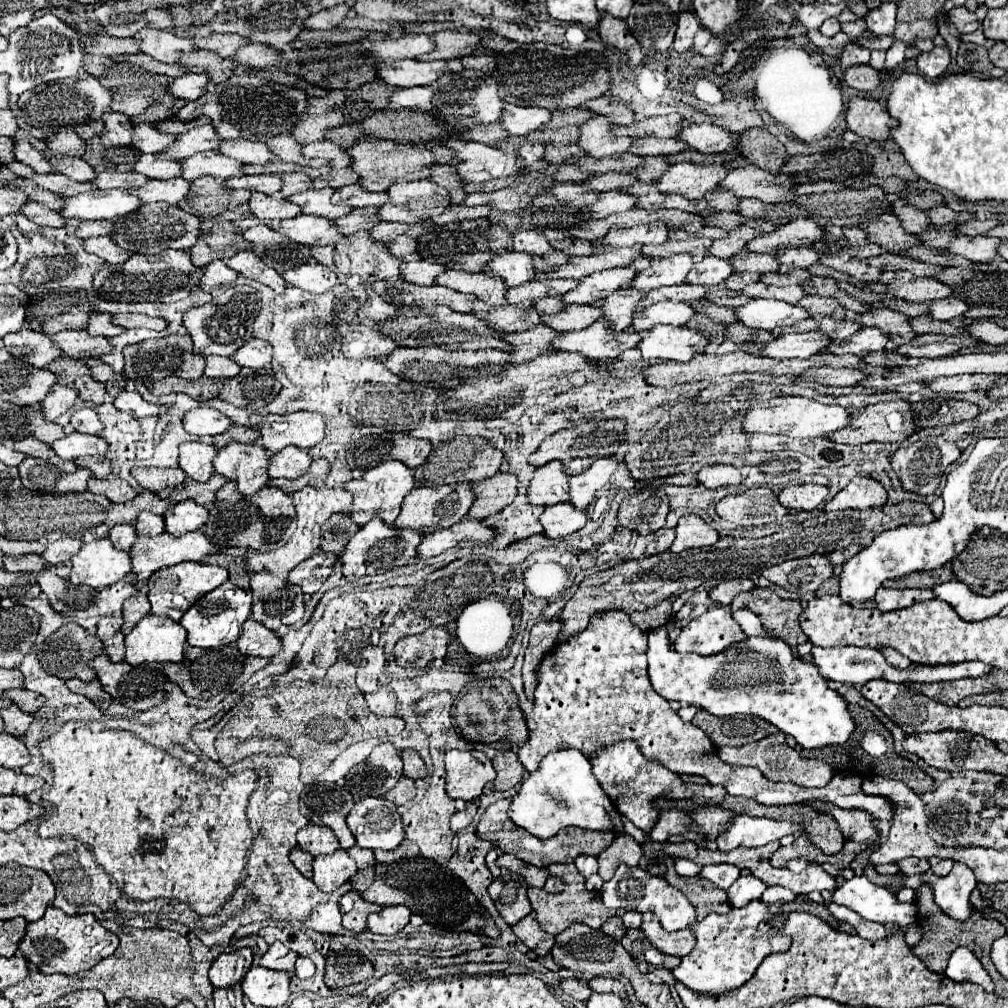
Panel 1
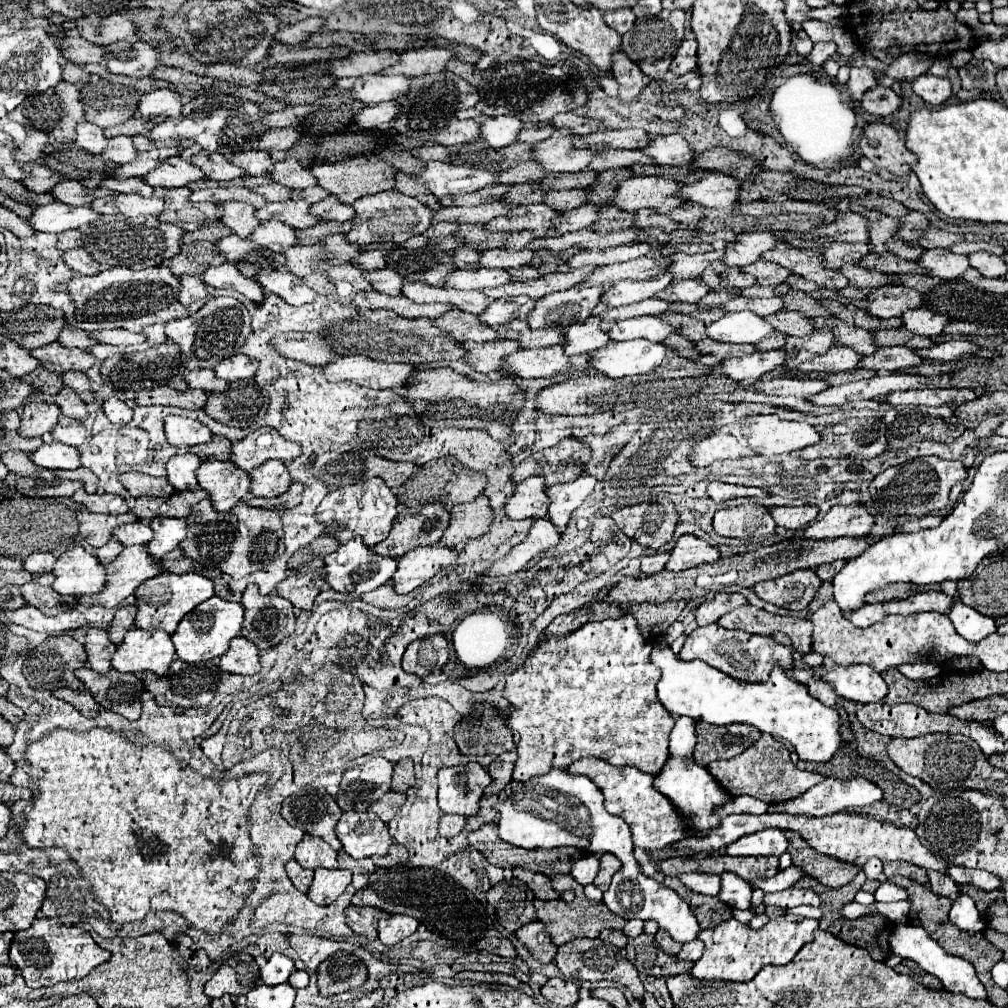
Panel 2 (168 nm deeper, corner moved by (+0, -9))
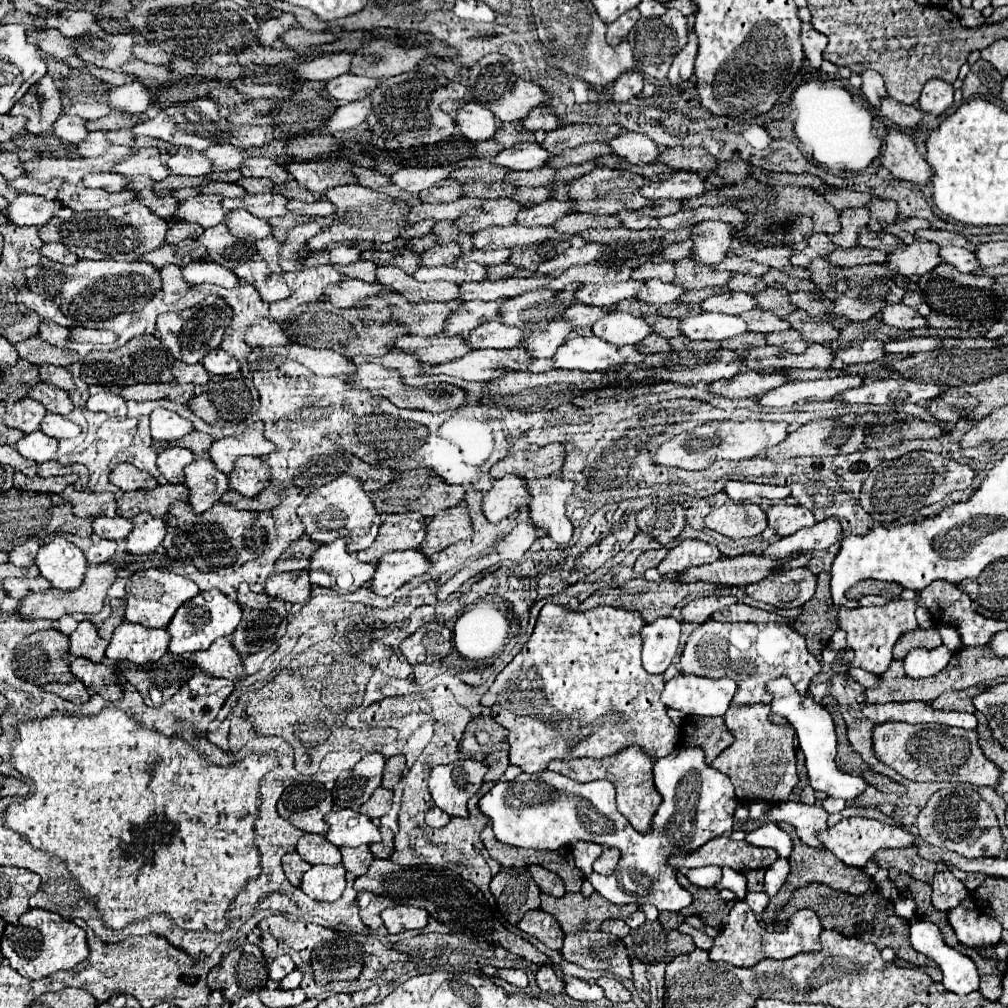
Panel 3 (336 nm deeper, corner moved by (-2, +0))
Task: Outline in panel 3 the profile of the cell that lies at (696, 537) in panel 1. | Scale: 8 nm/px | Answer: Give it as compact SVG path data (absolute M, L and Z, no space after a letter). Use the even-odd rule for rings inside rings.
M684 539L680 545L676 545L674 549L668 551L666 559L658 565L658 571L662 575L668 575L670 571L682 573L690 567L712 563L720 557L722 557L722 553L718 551L718 547L698 541L698 539Z

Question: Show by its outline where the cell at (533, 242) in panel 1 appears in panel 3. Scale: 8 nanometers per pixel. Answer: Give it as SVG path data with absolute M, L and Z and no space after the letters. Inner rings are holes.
M480 249L480 251L470 251L470 255L466 257L460 257L456 267L466 261L476 261L480 265L498 265L508 261L508 257L510 257L510 249Z

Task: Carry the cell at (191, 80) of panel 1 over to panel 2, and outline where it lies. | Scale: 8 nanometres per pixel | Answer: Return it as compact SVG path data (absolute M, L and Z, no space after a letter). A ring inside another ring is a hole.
M164 88L164 90L154 90L150 94L144 94L140 98L138 112L144 118L158 118L158 116L178 118L182 114L182 106L184 106L182 94L172 88Z

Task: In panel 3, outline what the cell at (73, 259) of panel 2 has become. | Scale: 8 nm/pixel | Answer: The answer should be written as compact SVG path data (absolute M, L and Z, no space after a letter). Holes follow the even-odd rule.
M44 243L40 247L40 253L42 253L42 257L64 263L64 265L74 265L78 261L76 255L72 255L62 243Z

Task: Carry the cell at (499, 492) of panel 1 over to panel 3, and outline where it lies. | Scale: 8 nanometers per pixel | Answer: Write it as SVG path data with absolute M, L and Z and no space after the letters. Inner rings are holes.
M456 505L440 511L436 517L430 519L428 535L424 537L420 551L426 557L432 557L434 553L440 553L448 545L468 539L470 535L472 535L472 525L470 525L468 509L462 505Z

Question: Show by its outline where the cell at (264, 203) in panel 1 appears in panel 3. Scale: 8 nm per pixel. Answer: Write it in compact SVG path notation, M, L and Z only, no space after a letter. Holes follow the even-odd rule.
M196 195L186 201L180 201L180 209L166 219L166 221L184 221L184 223L196 223L206 227L214 227L224 221L226 209L220 205L222 197L220 195Z

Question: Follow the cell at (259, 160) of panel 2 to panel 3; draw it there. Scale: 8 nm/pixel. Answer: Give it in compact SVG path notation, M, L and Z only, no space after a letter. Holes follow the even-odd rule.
M210 145L206 151L202 151L202 155L212 161L216 171L238 169L238 165L246 157L246 153L242 149L236 149L232 145Z

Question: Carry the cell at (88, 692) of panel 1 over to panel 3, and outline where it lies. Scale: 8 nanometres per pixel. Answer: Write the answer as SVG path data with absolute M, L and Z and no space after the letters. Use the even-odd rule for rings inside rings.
M74 679L72 683L48 683L42 689L48 691L48 693L54 693L58 697L64 697L72 703L86 703L90 699L86 687L78 679Z

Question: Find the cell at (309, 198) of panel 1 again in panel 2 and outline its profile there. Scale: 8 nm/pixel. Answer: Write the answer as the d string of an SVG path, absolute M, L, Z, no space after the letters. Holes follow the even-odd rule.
M286 200L286 202L268 202L268 206L256 210L256 218L264 220L278 220L284 222L292 228L312 228L318 222L322 222L322 218L314 218L314 214L310 214L310 204L306 200Z

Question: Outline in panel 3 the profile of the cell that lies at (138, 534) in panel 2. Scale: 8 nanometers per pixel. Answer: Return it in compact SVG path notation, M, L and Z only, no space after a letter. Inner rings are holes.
M96 517L92 519L92 533L102 539L118 541L132 531L132 523L124 517Z

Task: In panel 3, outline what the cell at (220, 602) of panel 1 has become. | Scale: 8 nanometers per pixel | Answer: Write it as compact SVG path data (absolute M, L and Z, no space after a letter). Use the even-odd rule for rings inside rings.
M218 589L212 591L204 591L198 593L196 597L184 601L184 605L174 613L172 621L168 623L166 631L170 633L170 645L168 651L182 655L182 653L192 653L192 651L204 651L208 649L218 637L228 637L234 633L234 629L238 627L242 619L242 611L240 607L228 599L224 593L220 593Z

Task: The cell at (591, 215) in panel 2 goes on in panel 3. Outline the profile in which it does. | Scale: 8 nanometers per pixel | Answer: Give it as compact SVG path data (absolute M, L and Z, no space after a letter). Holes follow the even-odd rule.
M548 199L544 203L538 203L534 207L522 209L516 215L516 225L524 225L524 227L532 227L532 225L552 225L556 219L564 217L570 213L570 209L574 207L572 201L554 201Z

